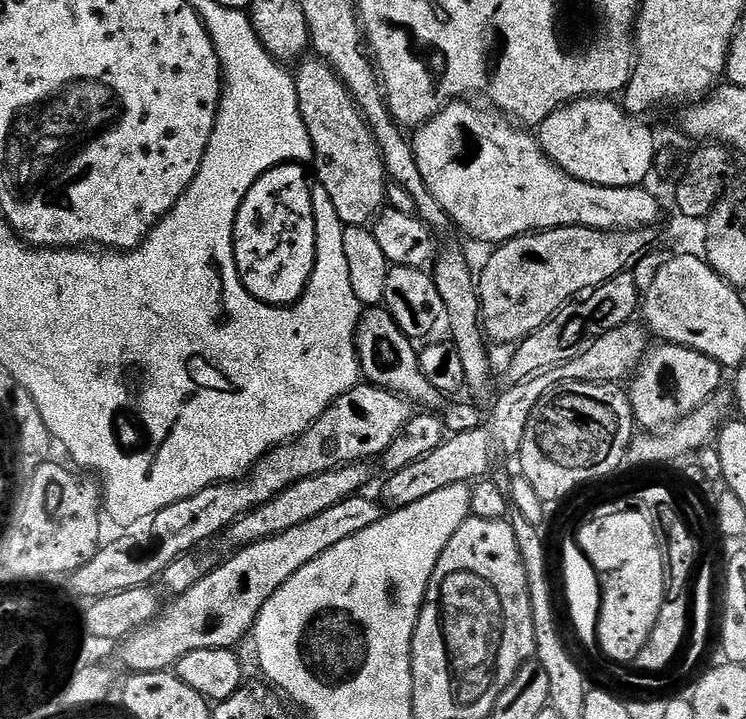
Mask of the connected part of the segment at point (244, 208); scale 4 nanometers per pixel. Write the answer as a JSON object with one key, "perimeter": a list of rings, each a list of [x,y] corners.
{"perimeter":[[[280,168],[256,184],[238,210],[237,259],[247,292],[263,304],[295,304],[313,273],[314,193],[299,168]]]}

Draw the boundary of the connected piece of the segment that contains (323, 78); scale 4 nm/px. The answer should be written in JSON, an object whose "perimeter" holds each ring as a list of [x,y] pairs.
{"perimeter":[[[308,59],[299,61],[300,69],[295,69],[294,75],[298,108],[316,155],[314,174],[322,182],[323,195],[334,202],[334,210],[345,226],[371,225],[388,198],[390,181],[384,168],[384,155],[342,78],[326,61]]]}

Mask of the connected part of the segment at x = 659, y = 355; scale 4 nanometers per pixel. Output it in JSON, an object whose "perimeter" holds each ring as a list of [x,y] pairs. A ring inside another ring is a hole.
{"perimeter":[[[661,343],[660,348],[649,347],[626,388],[632,404],[632,418],[645,433],[656,434],[672,428],[696,408],[721,391],[722,369],[706,354],[690,350],[681,344]]]}

